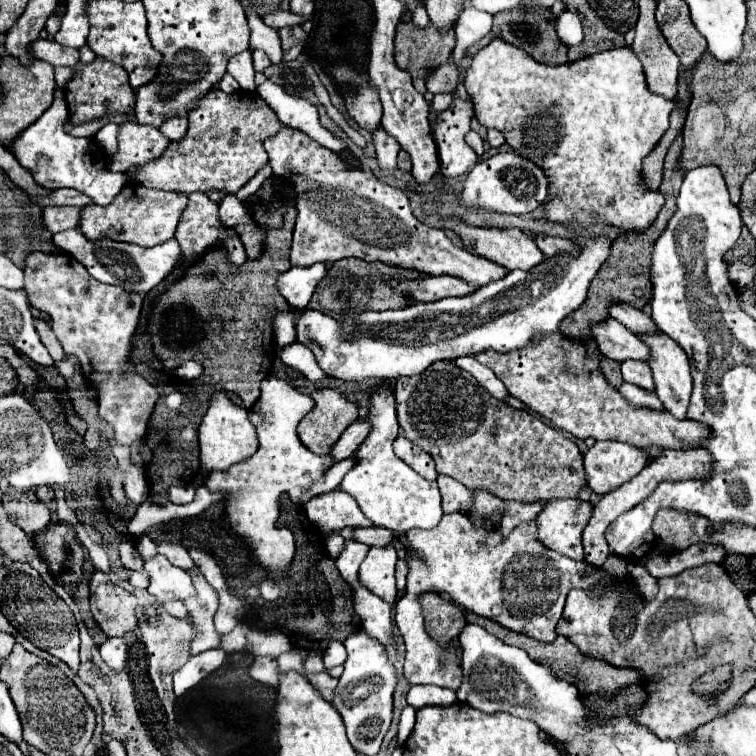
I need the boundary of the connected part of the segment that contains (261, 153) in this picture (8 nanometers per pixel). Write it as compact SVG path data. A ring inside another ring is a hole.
M220 88L210 90L204 98L198 110L190 112L188 116L190 128L186 136L178 142L172 142L170 148L164 152L162 160L156 160L154 164L146 164L140 168L140 174L136 178L138 184L146 184L148 188L162 188L162 190L178 190L178 192L224 192L224 194L236 194L262 166L268 164L268 154L262 148L262 142L278 132L280 122L278 116L272 112L272 108L256 94L256 92L234 92L226 94Z

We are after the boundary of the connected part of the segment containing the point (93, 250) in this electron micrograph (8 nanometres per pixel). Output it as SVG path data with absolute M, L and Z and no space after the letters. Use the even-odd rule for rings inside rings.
M78 228L54 234L54 244L60 250L74 256L80 264L84 264L88 274L94 276L98 282L122 286L124 290L136 292L136 294L148 294L152 288L162 284L164 278L174 270L174 266L178 264L178 260L182 256L180 244L178 244L176 238L168 240L166 244L160 244L160 246L144 248L144 246L138 246L138 244L114 242L114 240L90 242L90 240L86 240L86 236L82 236L82 232L78 232Z

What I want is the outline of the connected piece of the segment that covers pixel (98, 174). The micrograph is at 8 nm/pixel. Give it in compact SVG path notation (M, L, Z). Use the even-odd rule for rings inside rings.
M56 89L50 114L44 114L42 118L38 118L38 122L26 128L26 132L22 132L14 140L10 152L16 156L20 166L34 176L36 184L48 188L74 188L82 194L88 194L94 204L106 206L128 180L124 174L108 172L106 154L98 144L94 144L92 138L74 138L66 134L62 130L66 118L68 118L66 98L61 89Z

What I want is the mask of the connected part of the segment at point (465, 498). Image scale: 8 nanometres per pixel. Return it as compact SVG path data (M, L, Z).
M438 476L436 482L440 486L444 512L458 512L458 510L466 508L466 504L470 502L470 492L464 484L460 484L458 480L454 480L450 476Z

